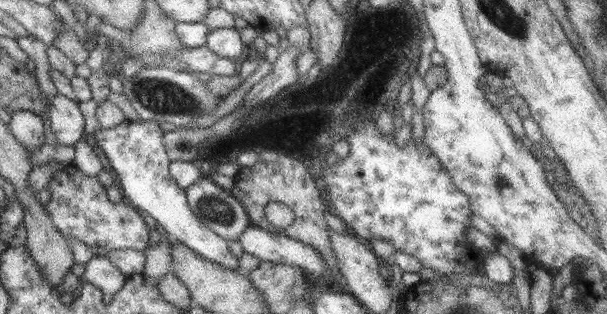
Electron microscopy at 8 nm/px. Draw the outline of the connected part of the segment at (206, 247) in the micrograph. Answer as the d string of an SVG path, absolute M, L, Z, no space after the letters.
M125 120L108 129L96 128L93 138L105 154L111 170L115 172L120 191L123 191L125 198L131 202L131 207L143 210L148 216L154 218L165 232L174 236L175 242L184 244L195 254L220 264L223 268L239 270L236 263L237 257L229 253L230 242L209 230L193 214L187 205L184 190L177 186L168 173L170 160L162 141L162 134L157 121L147 120L135 123Z

